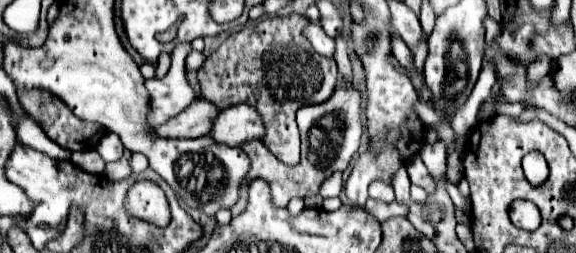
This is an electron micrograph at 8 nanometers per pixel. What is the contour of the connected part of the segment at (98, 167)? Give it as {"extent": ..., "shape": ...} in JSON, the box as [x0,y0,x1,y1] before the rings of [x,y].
{"extent":[71,149,105,175],"shape":[[[95,149],[71,153],[71,161],[77,167],[81,167],[83,171],[89,171],[89,173],[95,173],[95,175],[101,175],[105,171],[105,161],[99,157],[99,153]]]}

